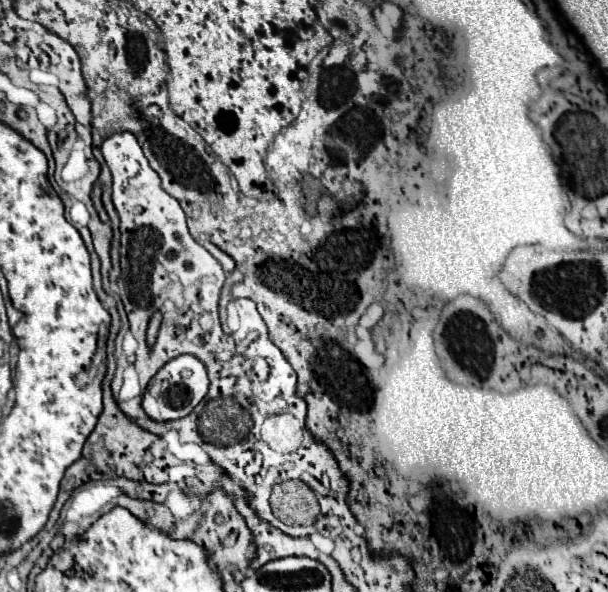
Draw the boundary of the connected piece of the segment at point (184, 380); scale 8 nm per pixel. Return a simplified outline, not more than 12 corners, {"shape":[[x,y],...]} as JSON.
{"shape":[[193,354],[169,360],[143,408],[157,422],[183,418],[209,392]]}

